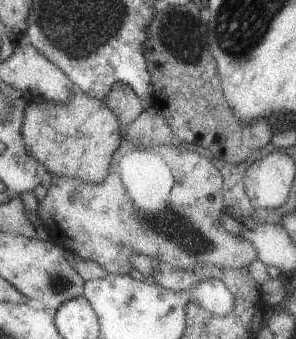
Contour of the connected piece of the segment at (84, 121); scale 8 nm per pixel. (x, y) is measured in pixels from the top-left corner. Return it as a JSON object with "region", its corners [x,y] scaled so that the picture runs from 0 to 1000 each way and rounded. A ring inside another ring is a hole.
{"region":[[[250,265],[220,310],[142,286],[101,289],[68,381],[91,457],[142,487],[176,522],[243,522],[287,540],[341,540],[361,522],[382,445],[409,428],[395,345],[348,295]]]}

